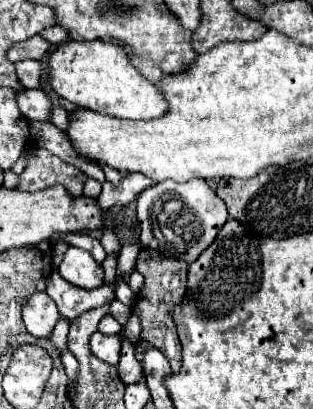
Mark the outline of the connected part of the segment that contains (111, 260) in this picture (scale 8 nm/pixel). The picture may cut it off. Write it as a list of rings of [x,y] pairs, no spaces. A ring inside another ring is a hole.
[[[107,257],[103,263],[103,269],[105,269],[105,285],[113,285],[113,279],[115,279],[115,271],[117,271],[117,261],[115,257]]]

